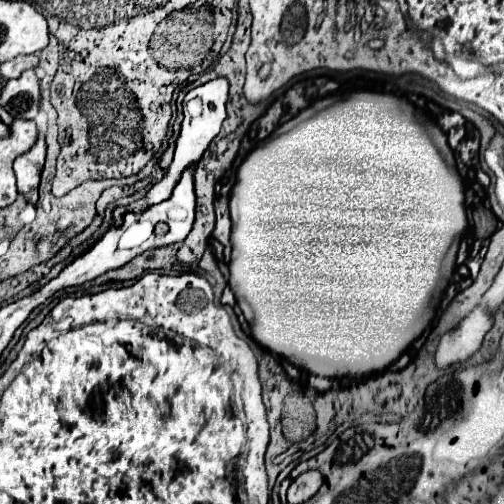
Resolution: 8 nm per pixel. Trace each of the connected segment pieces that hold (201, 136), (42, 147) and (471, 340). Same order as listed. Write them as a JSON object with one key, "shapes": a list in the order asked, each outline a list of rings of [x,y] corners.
{"shapes":[[[[214,79],[206,85],[200,85],[192,91],[186,93],[184,101],[182,101],[182,111],[184,111],[184,121],[182,121],[182,127],[180,127],[180,135],[176,139],[176,151],[174,151],[174,159],[166,171],[166,175],[152,185],[152,189],[138,201],[130,203],[130,205],[122,205],[122,207],[114,207],[112,209],[112,225],[110,227],[118,227],[122,223],[122,215],[126,215],[128,211],[134,211],[134,213],[142,213],[146,211],[146,207],[152,207],[154,203],[162,203],[166,201],[172,191],[174,191],[174,185],[178,183],[178,179],[182,177],[182,171],[186,171],[188,167],[194,167],[202,153],[208,149],[210,141],[220,133],[220,127],[222,127],[222,121],[226,119],[226,101],[228,101],[228,81],[226,79]]],[[[38,133],[38,139],[26,155],[18,157],[14,161],[14,173],[18,177],[18,191],[30,201],[38,201],[38,185],[40,185],[40,173],[44,167],[44,157],[46,157],[46,143],[44,135]]],[[[478,303],[474,311],[470,311],[470,315],[462,319],[462,323],[458,323],[458,327],[440,337],[436,349],[436,365],[448,367],[474,355],[480,349],[482,339],[492,329],[492,325],[494,325],[492,313]]]]}

